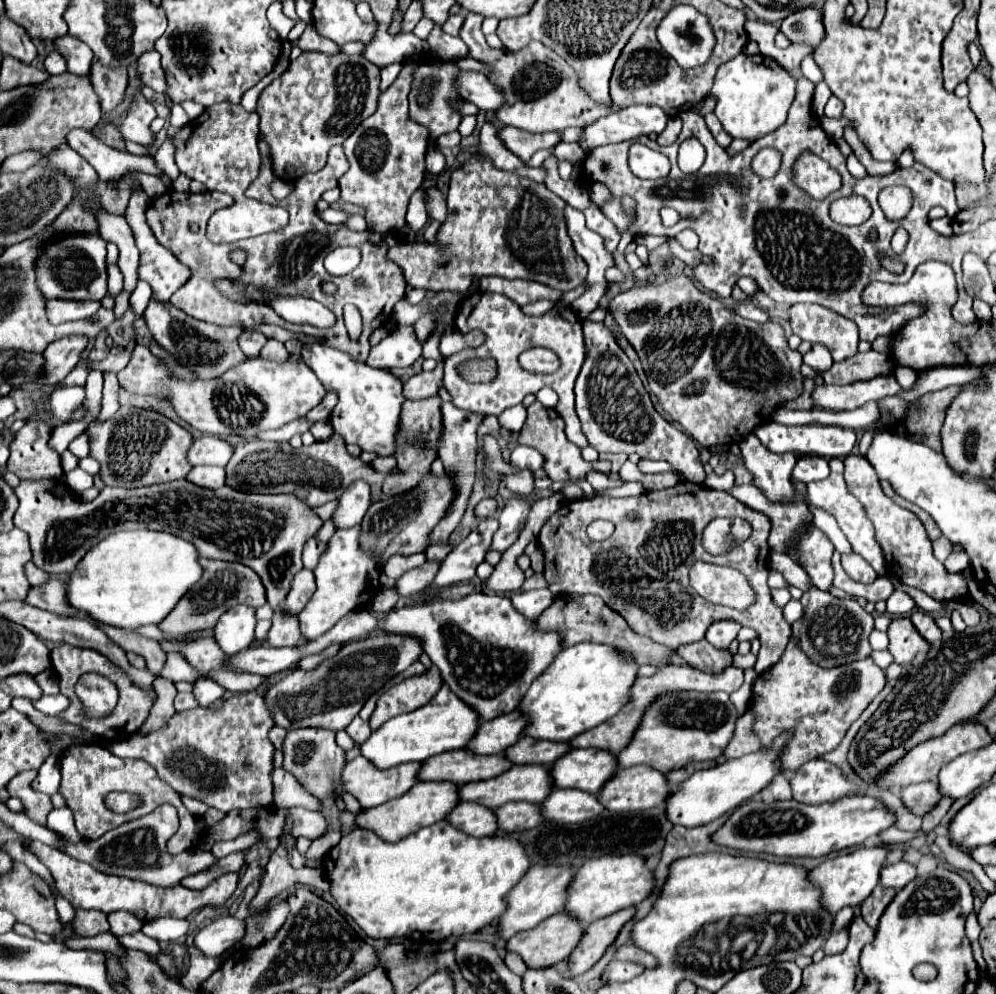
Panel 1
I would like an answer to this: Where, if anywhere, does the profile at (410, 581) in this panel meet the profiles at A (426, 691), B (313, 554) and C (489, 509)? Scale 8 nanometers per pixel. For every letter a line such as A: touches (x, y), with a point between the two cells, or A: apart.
A: apart
B: apart
C: apart

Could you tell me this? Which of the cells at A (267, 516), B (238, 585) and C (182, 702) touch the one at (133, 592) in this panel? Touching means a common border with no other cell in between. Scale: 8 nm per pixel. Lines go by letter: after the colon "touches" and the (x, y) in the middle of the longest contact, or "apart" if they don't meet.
A: touches (140, 528)
B: touches (188, 590)
C: apart

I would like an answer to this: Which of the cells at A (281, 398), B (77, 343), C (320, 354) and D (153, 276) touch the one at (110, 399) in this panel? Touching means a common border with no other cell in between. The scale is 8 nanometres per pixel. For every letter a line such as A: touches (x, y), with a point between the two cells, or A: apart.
A: touches (117, 380)
B: apart
C: apart
D: apart

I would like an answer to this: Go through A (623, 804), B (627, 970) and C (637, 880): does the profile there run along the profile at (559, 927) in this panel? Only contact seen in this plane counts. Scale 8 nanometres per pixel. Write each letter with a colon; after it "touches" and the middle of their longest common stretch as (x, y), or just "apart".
A: apart
B: apart
C: touches (575, 917)

